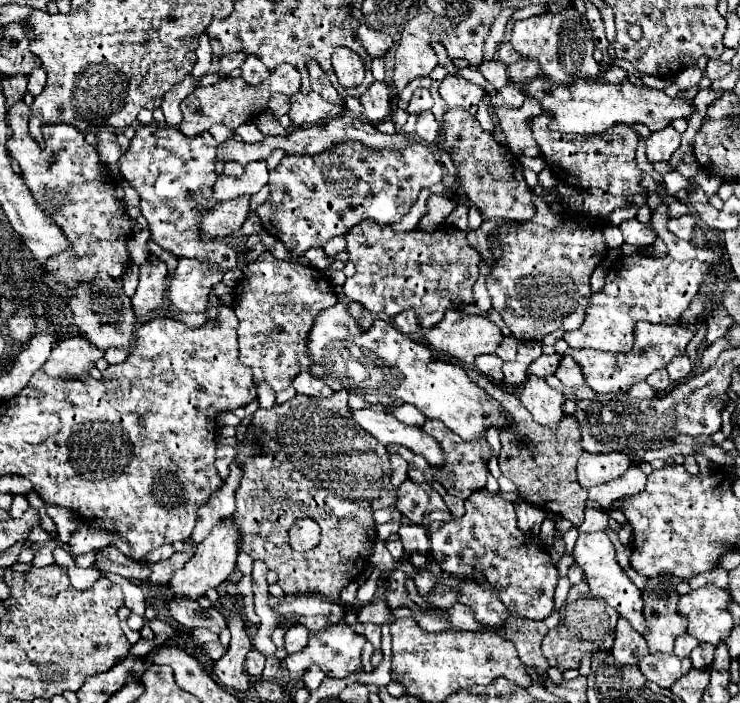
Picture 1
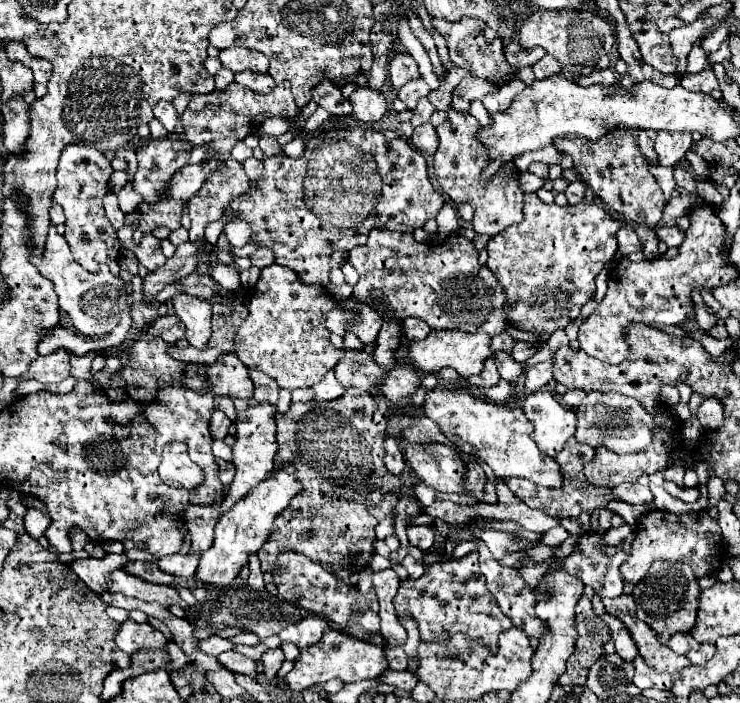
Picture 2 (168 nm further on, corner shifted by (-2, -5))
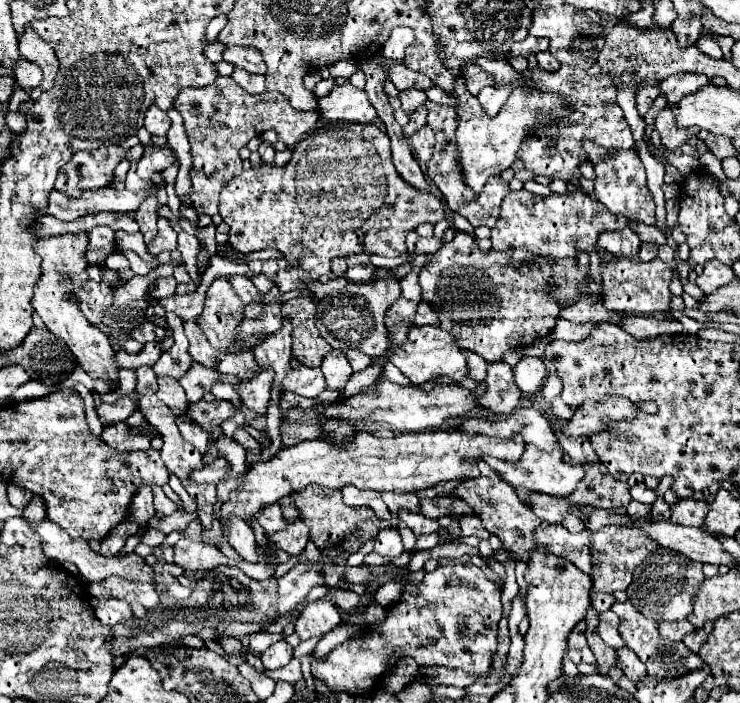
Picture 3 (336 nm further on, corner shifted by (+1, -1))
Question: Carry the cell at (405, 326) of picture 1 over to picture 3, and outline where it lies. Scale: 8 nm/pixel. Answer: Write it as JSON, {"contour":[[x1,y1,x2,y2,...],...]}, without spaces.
{"contour":[[422,301,422,303,418,305,418,309,416,309,414,323,416,323,418,327,422,327,422,325,432,325,432,327,438,327,438,325,440,325,440,319,438,319,438,315,436,315,434,307,432,307,430,303]]}

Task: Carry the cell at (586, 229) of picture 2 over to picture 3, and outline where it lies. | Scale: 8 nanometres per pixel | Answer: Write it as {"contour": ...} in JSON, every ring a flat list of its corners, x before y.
{"contour":[[526,189,508,193,506,199,502,201,502,209,500,209,500,217,498,223,492,229,492,247,508,253,514,259,528,259,530,255,552,255,556,259,560,257,576,257,576,249,588,249,594,247,598,241,598,235,602,231,608,229,624,229,628,225,628,219,624,215,616,215,610,213,606,207,602,207,600,201,588,197,582,191,574,191,574,193,552,193,548,197,542,195,534,195]]}

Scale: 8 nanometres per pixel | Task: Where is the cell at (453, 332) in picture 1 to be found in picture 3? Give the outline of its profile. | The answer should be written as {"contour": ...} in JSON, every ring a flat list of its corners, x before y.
{"contour":[[410,327,408,339,402,345,394,345,392,353,388,357,412,383,428,383,436,377,450,377,454,383,458,383,462,377,466,377,466,357,462,349,458,347,456,339,442,331,440,327]]}

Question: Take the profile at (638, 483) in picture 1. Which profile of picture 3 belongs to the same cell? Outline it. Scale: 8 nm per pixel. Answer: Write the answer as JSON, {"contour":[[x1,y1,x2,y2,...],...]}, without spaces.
{"contour":[[642,483,642,485,636,485,636,487,630,487,630,493,632,493,632,497,634,497,636,501,640,501,640,503,648,503,648,505,652,505,652,503,656,501,654,491,648,489,644,483]]}

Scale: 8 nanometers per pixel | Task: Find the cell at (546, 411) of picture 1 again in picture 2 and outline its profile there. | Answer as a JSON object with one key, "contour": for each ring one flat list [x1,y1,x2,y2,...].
{"contour":[[535,391,525,397,523,413,533,423,533,439,545,455,555,457,575,431,575,411,563,407,551,391]]}

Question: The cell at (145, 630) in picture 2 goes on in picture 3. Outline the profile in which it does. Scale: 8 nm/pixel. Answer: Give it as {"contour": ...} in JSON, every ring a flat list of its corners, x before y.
{"contour":[[110,599,106,603,100,603,94,607,94,615,104,623,104,625,116,625,120,621,126,621,130,619,132,611,128,607,126,601,120,601,120,599]]}

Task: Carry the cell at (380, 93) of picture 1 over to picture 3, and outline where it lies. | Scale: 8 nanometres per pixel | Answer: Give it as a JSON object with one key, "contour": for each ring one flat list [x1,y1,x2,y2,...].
{"contour":[[334,85,334,89,322,97,320,113,328,121,348,121,348,123,372,123,376,119,374,107,366,99,366,93,354,85]]}

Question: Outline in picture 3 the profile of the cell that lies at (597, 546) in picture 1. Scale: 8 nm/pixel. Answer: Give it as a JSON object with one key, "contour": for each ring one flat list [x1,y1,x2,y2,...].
{"contour":[[616,601,612,605,612,611,620,617,620,635,622,635,624,643,626,643,626,647,630,647,640,657,640,661,646,665,646,673,650,677,656,677,658,681,662,681,662,679,682,677,686,673,702,669,702,659,696,653,692,653,682,641,662,639,662,635,658,633,656,621,648,619,640,611,636,611,630,601,624,601,624,603]]}

